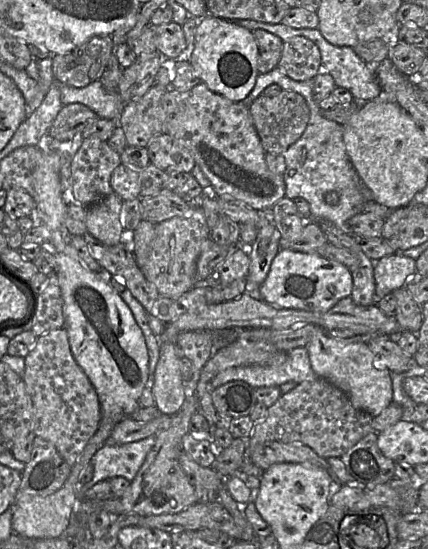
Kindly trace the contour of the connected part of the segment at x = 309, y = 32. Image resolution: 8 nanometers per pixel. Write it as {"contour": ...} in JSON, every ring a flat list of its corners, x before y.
{"contour":[[228,20,245,27,251,31,262,29,279,37,282,41,287,41,295,36,302,36,312,41,318,48,321,55,322,72,332,76,336,87,347,89,359,104,365,104,381,96,382,91,378,83,376,73,370,64,363,62,349,47,337,47,325,40,318,29,294,29,283,23,269,24,255,20]]}

